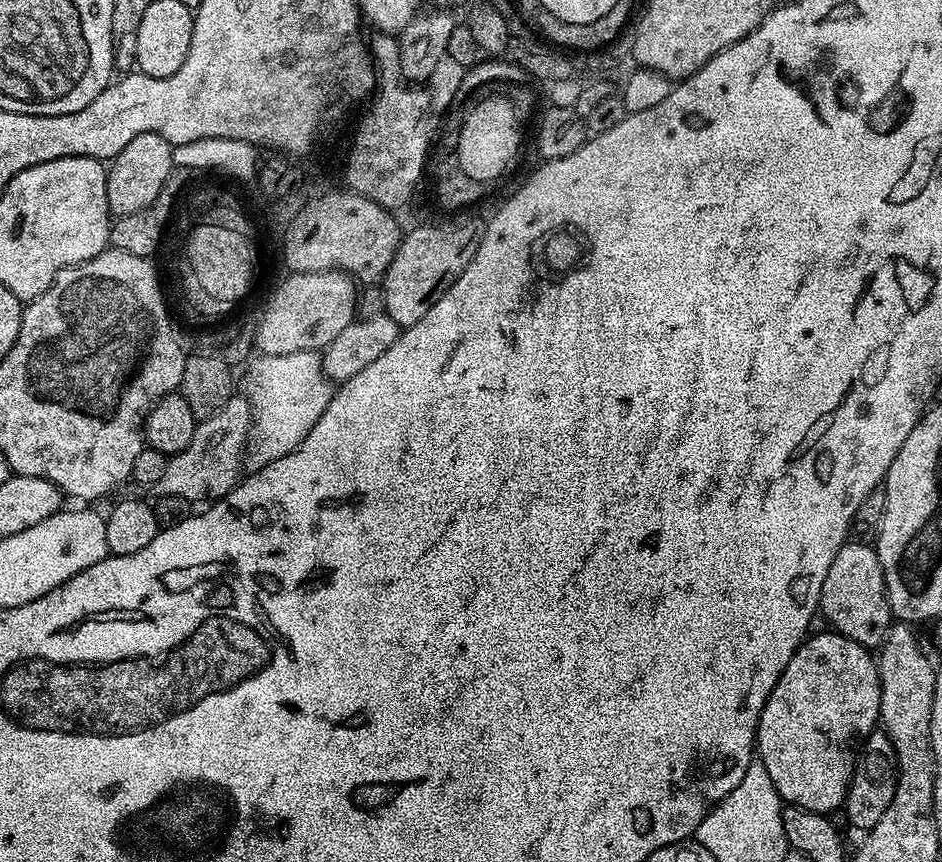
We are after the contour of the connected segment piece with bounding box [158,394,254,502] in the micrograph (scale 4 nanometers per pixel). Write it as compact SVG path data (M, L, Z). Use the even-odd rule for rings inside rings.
M233 394L215 414L205 416L197 423L190 446L169 459L158 492L164 496L177 496L180 500L203 502L215 502L225 496L242 479L240 467L246 464L253 427L251 403L243 395Z

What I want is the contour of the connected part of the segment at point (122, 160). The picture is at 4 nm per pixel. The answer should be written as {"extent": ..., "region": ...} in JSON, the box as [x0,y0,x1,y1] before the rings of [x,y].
{"extent":[106,132,174,217],"region":[[[153,132],[138,134],[134,142],[130,142],[107,165],[108,181],[106,182],[106,198],[108,211],[113,217],[134,214],[134,210],[142,210],[150,206],[150,202],[159,199],[159,192],[169,183],[168,175],[174,172],[172,163],[173,145]]]}

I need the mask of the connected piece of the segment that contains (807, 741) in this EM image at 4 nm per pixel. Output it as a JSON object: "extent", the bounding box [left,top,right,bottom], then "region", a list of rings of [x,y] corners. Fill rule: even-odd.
{"extent":[755,630,880,814],"region":[[[835,630],[827,631],[820,632],[817,636],[815,634],[809,635],[794,654],[794,658],[790,658],[786,670],[782,670],[782,678],[778,678],[778,682],[774,686],[770,698],[765,702],[760,715],[760,721],[756,727],[755,751],[758,753],[760,761],[766,766],[766,771],[770,773],[770,779],[774,781],[774,790],[778,790],[780,799],[785,805],[831,814],[843,805],[852,783],[852,771],[856,769],[856,757],[864,741],[877,727],[880,719],[880,670],[869,649],[863,648],[858,642],[840,635]]]}

